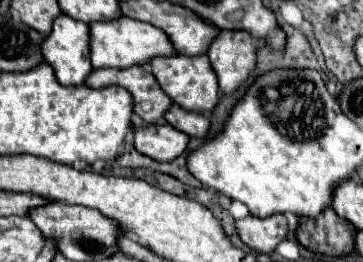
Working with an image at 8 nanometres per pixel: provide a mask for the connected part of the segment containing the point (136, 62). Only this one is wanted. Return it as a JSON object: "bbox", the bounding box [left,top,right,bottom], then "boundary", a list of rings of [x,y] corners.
{"bbox":[90,16,178,68],"boundary":[[[120,16],[108,22],[94,22],[90,24],[90,58],[94,68],[130,68],[130,66],[144,66],[156,56],[174,56],[178,54],[176,48],[170,44],[170,38],[160,28]]]}

